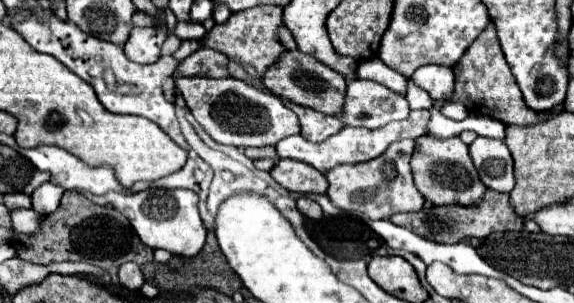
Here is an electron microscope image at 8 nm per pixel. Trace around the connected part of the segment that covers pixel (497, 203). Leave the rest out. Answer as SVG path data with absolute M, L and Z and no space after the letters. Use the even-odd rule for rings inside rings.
M486 191L484 199L476 207L460 207L460 205L424 207L418 213L392 215L390 221L394 225L406 227L406 229L414 231L416 235L436 241L436 243L458 243L458 241L464 241L470 237L486 237L494 231L520 231L522 223L524 223L524 219L516 217L516 213L512 211L512 207L508 203L508 193L496 193L496 191Z

